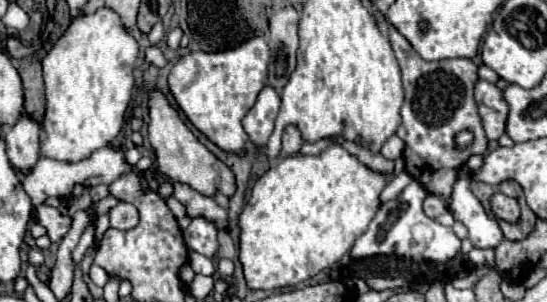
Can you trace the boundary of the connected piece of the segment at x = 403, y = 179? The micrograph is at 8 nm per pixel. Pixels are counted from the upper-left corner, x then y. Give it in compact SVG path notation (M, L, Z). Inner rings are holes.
M402 170L396 178L392 178L390 180L390 184L384 188L384 192L382 192L382 196L380 196L380 200L382 202L388 202L388 200L394 200L408 184L412 182L412 178L406 174L406 170Z

